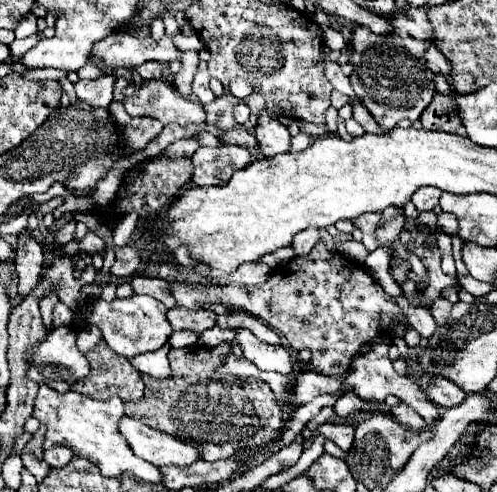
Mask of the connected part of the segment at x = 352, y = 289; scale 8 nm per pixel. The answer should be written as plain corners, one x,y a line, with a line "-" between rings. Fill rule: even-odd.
317,243
309,255
297,255
289,263
273,269
263,285
243,287
201,287
189,283
171,283
171,293
177,307
199,309
203,303
223,303
229,309
247,311
263,319
279,335
287,337
289,345
299,351
309,347
313,353
311,365
323,373
341,379
351,365
351,357
381,333
389,333
391,321
397,317
405,321
399,307
389,301
389,295
367,273
367,269
347,259
345,255
331,253
323,243

